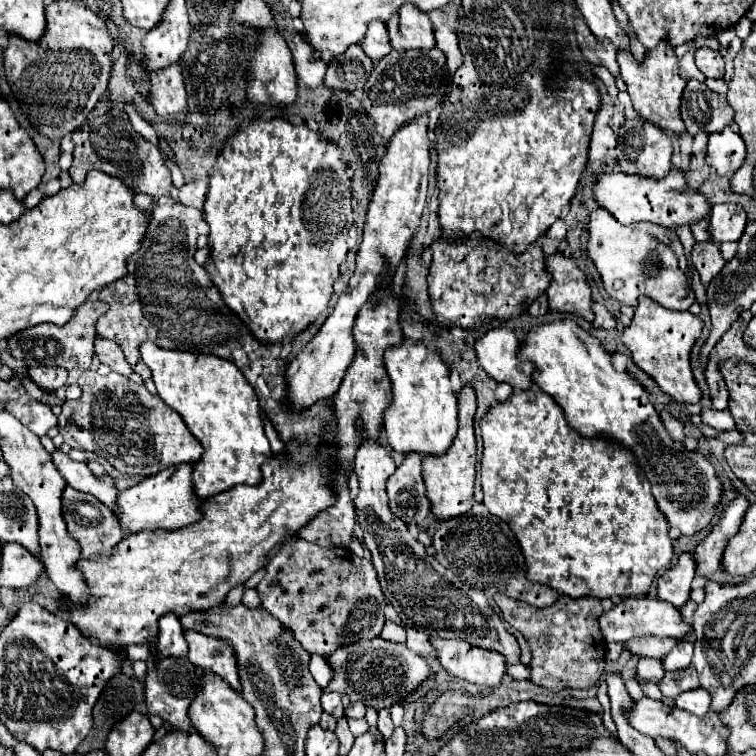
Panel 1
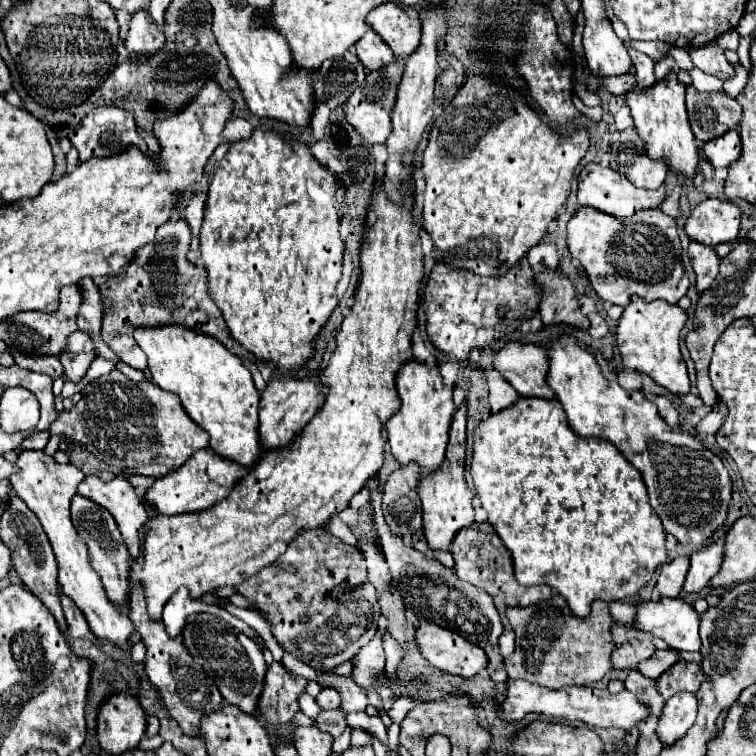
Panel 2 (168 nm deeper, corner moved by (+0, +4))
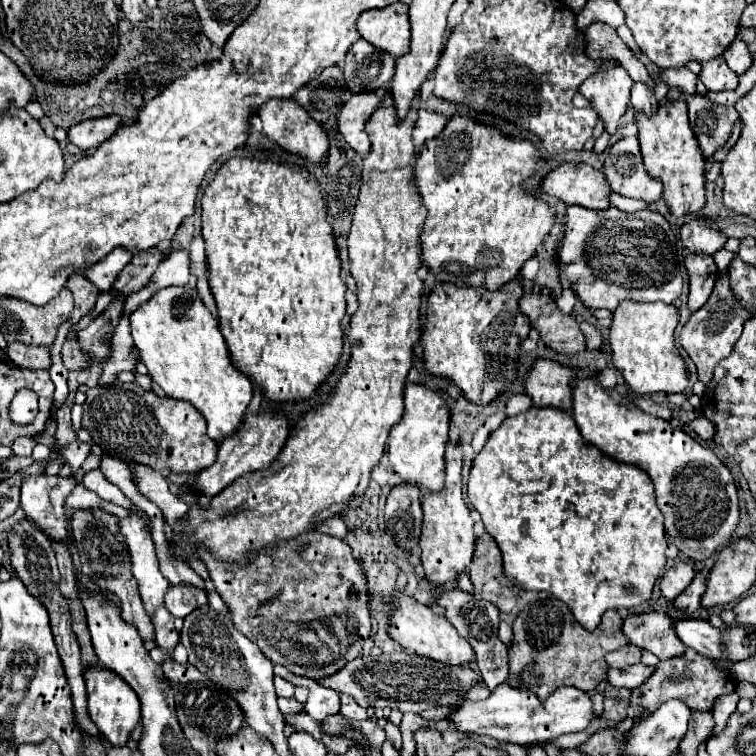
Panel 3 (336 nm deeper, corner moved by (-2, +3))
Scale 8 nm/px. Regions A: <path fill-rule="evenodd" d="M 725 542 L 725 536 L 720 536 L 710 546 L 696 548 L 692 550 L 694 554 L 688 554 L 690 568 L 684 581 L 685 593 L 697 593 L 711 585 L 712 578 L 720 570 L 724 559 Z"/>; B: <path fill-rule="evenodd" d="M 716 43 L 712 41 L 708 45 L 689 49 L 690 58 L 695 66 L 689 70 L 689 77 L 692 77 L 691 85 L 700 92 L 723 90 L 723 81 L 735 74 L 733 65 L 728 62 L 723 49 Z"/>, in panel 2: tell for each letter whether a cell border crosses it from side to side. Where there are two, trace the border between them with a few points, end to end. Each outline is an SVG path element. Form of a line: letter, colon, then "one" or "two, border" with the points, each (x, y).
A: one
B: two, border (695, 67), (709, 74), (722, 81)

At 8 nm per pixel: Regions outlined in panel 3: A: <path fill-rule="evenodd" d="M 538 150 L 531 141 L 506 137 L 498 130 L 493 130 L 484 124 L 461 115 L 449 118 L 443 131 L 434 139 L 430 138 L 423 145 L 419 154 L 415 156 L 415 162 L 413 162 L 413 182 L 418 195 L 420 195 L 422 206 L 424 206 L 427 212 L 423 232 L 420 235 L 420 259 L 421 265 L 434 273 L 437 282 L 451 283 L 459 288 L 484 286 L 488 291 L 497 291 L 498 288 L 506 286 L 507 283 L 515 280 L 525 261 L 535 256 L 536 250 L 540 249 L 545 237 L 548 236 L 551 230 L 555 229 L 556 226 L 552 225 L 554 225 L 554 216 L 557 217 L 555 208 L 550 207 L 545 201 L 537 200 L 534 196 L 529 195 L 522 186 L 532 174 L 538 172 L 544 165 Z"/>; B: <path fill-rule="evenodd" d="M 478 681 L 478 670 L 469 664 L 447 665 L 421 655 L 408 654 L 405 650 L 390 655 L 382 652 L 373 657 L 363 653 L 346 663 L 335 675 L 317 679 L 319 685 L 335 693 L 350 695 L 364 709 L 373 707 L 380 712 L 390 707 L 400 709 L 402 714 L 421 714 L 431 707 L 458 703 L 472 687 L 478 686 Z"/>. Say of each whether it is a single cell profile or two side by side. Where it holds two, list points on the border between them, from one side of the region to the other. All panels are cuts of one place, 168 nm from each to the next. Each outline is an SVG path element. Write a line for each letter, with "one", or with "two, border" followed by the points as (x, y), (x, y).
A: one
B: one

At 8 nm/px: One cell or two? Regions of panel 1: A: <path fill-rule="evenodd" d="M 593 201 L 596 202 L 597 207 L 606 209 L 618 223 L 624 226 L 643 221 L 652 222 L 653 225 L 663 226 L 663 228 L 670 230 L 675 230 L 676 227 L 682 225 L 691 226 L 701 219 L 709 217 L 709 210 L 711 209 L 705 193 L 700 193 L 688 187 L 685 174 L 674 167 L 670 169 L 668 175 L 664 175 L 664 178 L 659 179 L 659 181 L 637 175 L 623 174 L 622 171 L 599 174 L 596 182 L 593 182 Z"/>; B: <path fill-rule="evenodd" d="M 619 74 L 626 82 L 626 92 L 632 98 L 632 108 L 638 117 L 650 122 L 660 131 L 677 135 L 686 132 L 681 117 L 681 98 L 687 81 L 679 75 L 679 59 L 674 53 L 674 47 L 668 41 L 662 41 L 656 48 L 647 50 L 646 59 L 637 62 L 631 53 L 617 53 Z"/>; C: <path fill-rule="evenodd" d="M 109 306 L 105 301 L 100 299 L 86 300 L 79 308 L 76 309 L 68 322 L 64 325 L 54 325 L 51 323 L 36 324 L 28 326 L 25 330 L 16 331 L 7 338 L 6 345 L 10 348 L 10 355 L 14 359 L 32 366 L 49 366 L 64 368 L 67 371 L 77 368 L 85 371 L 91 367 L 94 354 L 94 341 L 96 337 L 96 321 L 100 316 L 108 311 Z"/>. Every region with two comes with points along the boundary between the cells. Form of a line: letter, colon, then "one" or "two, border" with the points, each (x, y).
A: one
B: one
C: one

